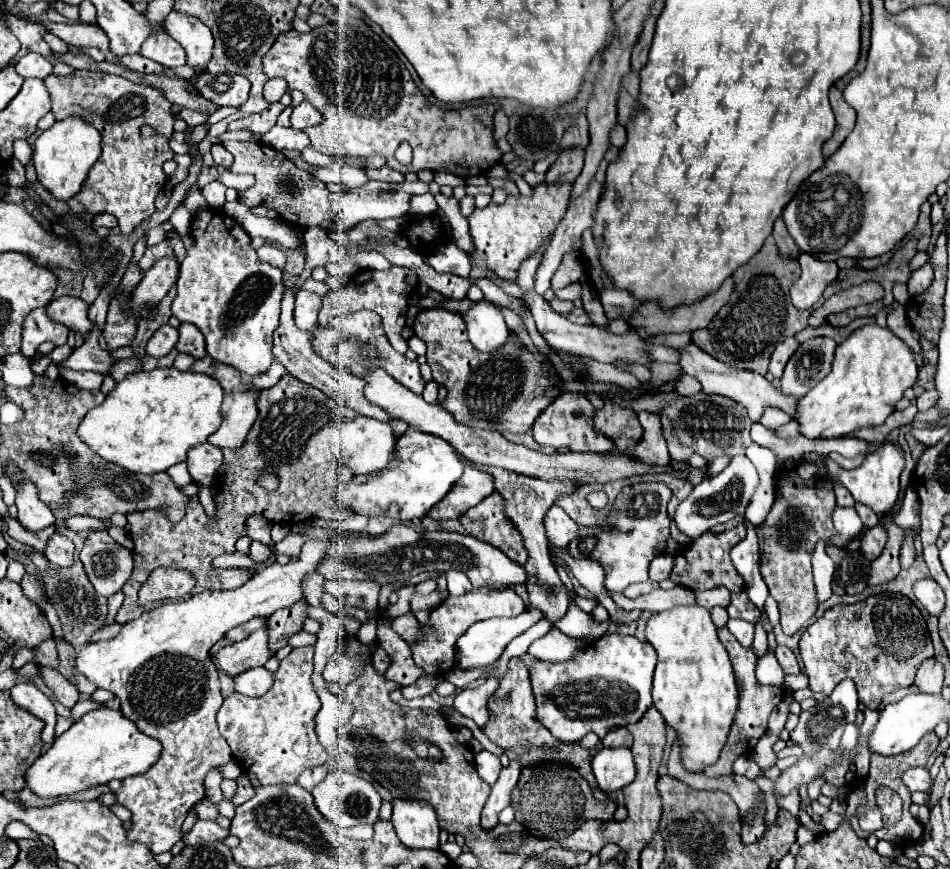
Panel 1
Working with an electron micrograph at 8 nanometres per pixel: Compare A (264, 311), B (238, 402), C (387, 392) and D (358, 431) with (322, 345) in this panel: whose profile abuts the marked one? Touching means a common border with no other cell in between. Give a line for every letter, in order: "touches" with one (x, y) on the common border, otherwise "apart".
A: apart
B: apart
C: touches (393, 378)
D: apart

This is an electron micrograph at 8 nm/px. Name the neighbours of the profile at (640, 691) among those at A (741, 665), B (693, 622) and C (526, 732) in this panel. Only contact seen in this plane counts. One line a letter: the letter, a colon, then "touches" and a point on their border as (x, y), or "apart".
A: apart
B: touches (654, 669)
C: touches (536, 706)

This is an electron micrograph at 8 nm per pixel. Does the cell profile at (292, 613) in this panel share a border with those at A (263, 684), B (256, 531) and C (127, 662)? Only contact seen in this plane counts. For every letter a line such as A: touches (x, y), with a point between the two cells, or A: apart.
A: apart
B: apart
C: touches (284, 607)

